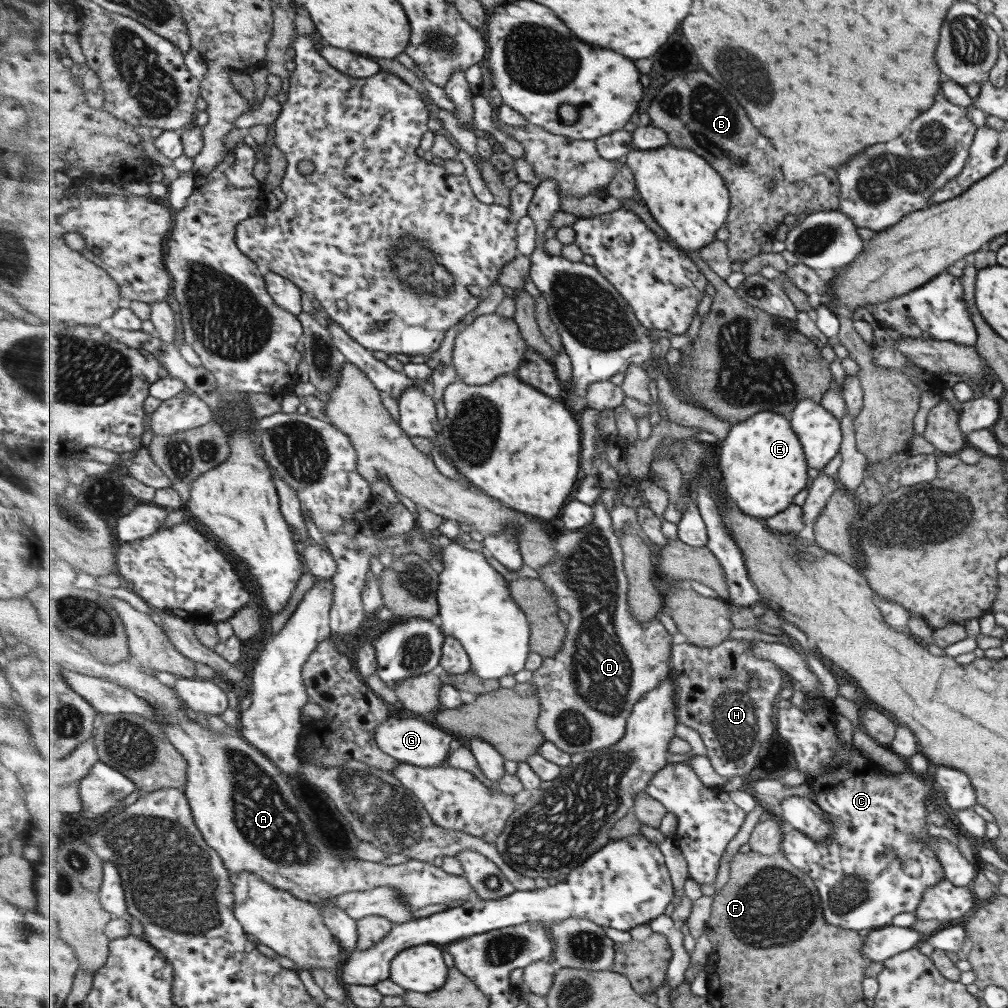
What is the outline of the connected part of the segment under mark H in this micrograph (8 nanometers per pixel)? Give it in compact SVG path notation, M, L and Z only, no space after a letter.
M729 639L716 647L703 647L691 642L674 645L671 666L675 685L678 686L678 720L699 731L707 746L707 756L721 776L747 776L757 758L764 753L769 736L775 732L777 710L771 707L778 699L777 694L783 688L783 671L775 662L762 660L756 656L751 640Z

